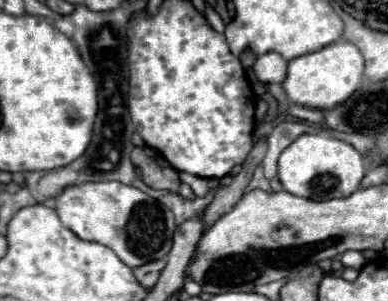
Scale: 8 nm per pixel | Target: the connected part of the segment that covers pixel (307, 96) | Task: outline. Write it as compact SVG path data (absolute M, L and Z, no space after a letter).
M333 43L323 47L321 51L301 55L289 61L287 79L283 81L283 89L291 103L311 107L311 109L329 109L337 103L343 103L357 91L363 79L363 55L353 47L353 43Z

